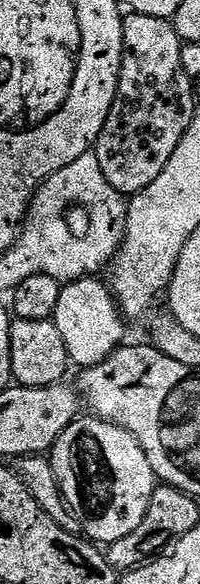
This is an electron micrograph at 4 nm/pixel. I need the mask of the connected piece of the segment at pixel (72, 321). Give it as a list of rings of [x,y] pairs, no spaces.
[[[85,278],[65,283],[60,289],[54,322],[62,342],[66,342],[68,359],[77,369],[93,368],[121,347],[125,317],[122,315],[107,283],[100,278]]]

